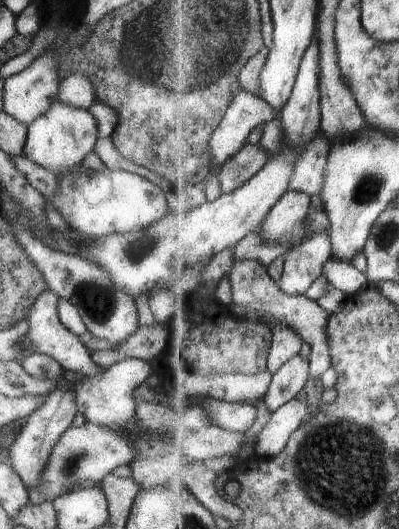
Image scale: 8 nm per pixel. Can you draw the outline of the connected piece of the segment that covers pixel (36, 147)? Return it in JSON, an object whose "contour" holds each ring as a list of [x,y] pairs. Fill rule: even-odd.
{"contour":[[[53,98],[49,108],[28,124],[21,155],[29,162],[33,162],[33,164],[37,164],[37,166],[41,166],[55,175],[63,175],[81,166],[84,158],[93,150],[97,140],[96,134],[95,120],[88,110],[74,109],[72,106],[61,104],[56,98]]]}

